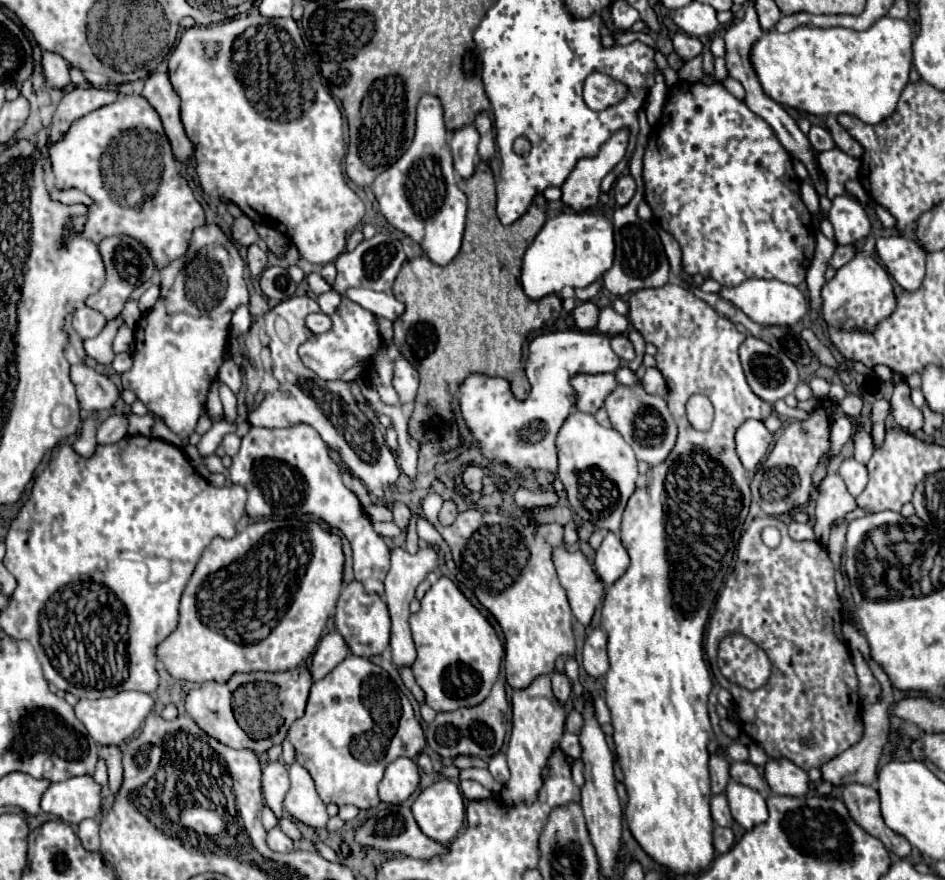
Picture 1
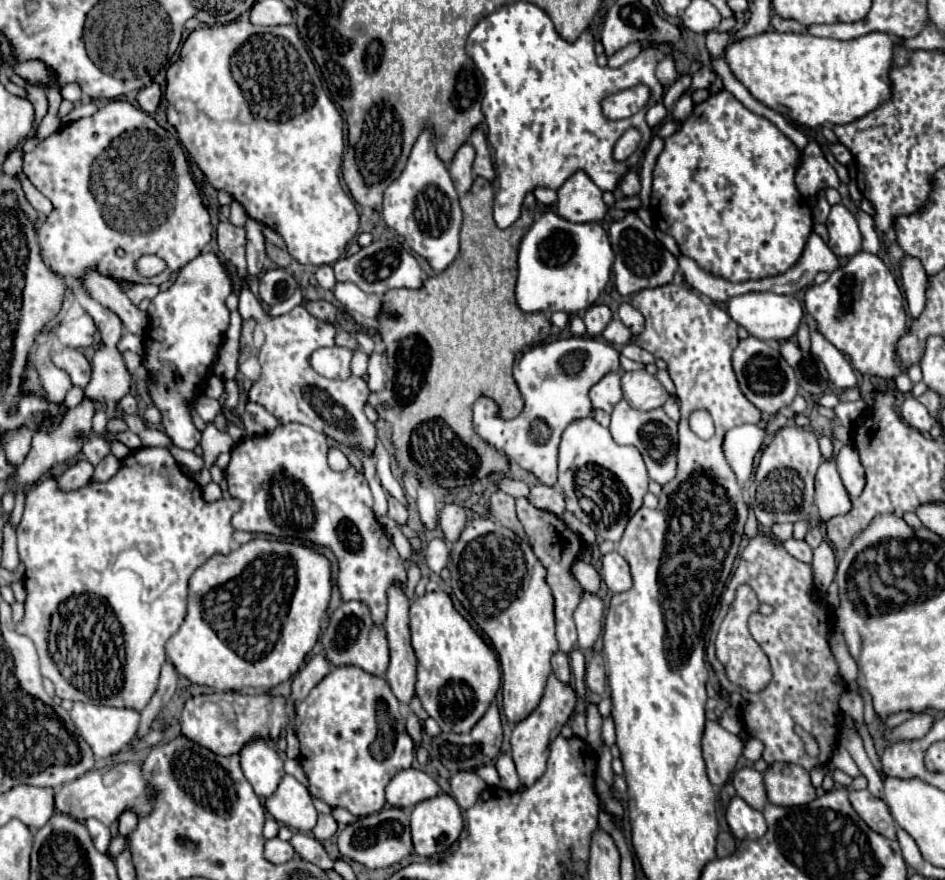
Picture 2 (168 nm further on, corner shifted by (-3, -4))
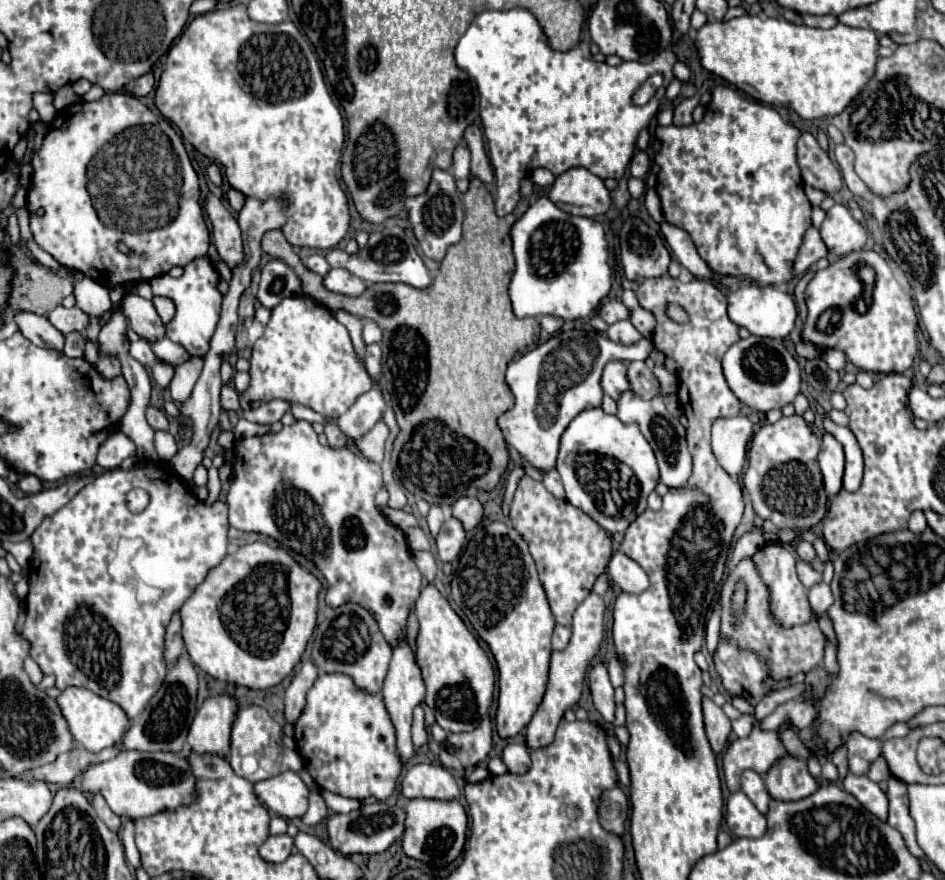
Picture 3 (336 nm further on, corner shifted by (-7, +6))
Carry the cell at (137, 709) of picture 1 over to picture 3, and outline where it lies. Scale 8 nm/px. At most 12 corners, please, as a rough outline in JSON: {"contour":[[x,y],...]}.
{"contour":[[83,687],[57,703],[75,741],[99,751],[121,741],[129,717]]}

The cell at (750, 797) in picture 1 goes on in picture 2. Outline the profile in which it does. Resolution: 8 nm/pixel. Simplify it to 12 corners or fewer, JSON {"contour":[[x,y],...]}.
{"contour":[[741,797],[725,817],[735,839],[755,841],[767,831],[765,817]]}

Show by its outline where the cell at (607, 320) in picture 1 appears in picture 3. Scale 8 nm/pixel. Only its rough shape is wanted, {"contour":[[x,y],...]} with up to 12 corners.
{"contour":[[617,321],[607,329],[611,341],[635,343],[641,333],[631,321]]}

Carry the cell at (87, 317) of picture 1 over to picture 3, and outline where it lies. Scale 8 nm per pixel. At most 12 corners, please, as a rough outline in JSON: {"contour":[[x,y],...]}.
{"contour":[[57,307],[49,313],[61,333],[81,333],[89,315],[79,307]]}

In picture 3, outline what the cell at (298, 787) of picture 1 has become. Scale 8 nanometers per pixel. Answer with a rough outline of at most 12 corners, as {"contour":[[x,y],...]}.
{"contour":[[295,771],[255,783],[277,815],[301,819],[309,789]]}

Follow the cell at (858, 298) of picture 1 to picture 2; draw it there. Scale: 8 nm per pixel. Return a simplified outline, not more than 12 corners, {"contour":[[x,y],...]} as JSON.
{"contour":[[859,251],[807,287],[817,331],[859,373],[905,373],[903,295]]}

